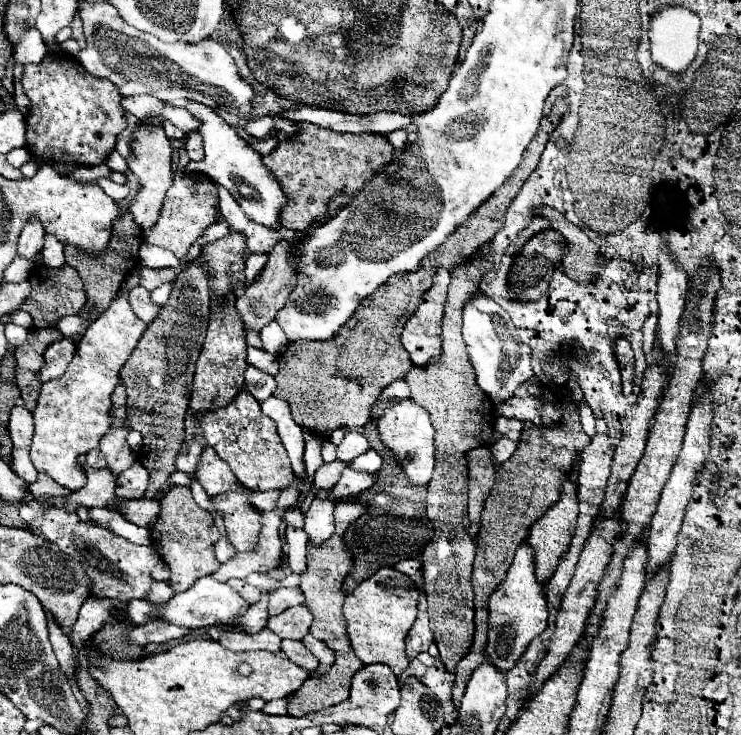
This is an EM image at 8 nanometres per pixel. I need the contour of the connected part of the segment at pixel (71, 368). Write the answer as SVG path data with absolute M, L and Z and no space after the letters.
M131 272L123 282L123 288L111 300L107 312L103 312L77 342L77 352L69 362L63 376L49 380L41 386L41 396L33 410L35 436L31 444L33 466L47 472L57 484L79 490L85 486L85 472L79 468L79 456L99 446L99 440L111 426L109 408L111 394L119 380L119 370L135 350L147 324L139 320L127 302L129 290L139 286L139 272Z

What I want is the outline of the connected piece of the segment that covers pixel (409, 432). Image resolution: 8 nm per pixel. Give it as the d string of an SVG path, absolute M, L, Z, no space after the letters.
M401 400L397 406L385 410L383 418L377 420L377 430L381 436L381 444L397 454L399 466L411 480L411 486L427 486L433 476L433 462L435 462L433 456L435 430L429 422L429 414L413 400Z

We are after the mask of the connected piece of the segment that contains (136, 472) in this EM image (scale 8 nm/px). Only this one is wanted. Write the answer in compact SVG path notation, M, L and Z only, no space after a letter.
M133 462L131 468L121 472L121 476L119 476L119 486L115 488L117 496L143 498L143 494L147 490L147 482L149 482L149 472L143 468L143 464Z

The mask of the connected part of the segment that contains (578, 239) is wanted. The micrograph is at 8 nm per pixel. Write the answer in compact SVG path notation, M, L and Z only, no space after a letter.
M539 206L535 208L535 214L549 220L551 228L561 232L567 240L563 246L563 260L561 268L563 272L577 282L587 282L595 276L595 266L597 266L597 256L599 256L599 246L589 240L589 236L571 224L559 210L551 206Z

